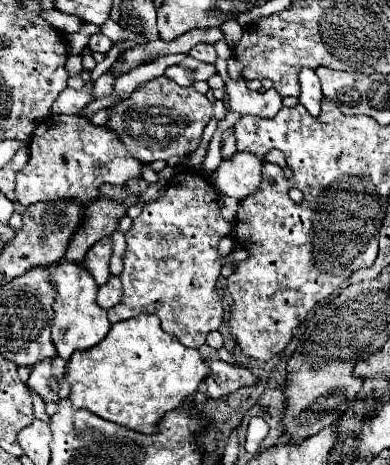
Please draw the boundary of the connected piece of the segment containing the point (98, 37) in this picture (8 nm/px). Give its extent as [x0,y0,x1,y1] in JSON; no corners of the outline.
[90,33,112,53]

